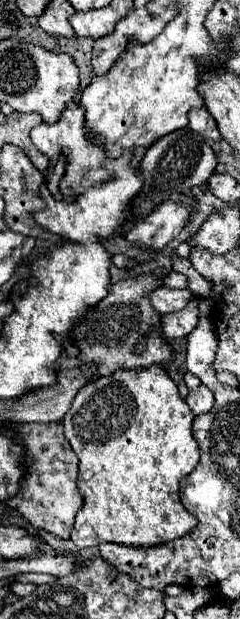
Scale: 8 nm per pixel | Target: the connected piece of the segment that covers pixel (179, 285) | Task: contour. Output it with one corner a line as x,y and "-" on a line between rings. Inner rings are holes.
172,270
164,278
164,286
172,289
185,289
188,287
188,279
183,274

